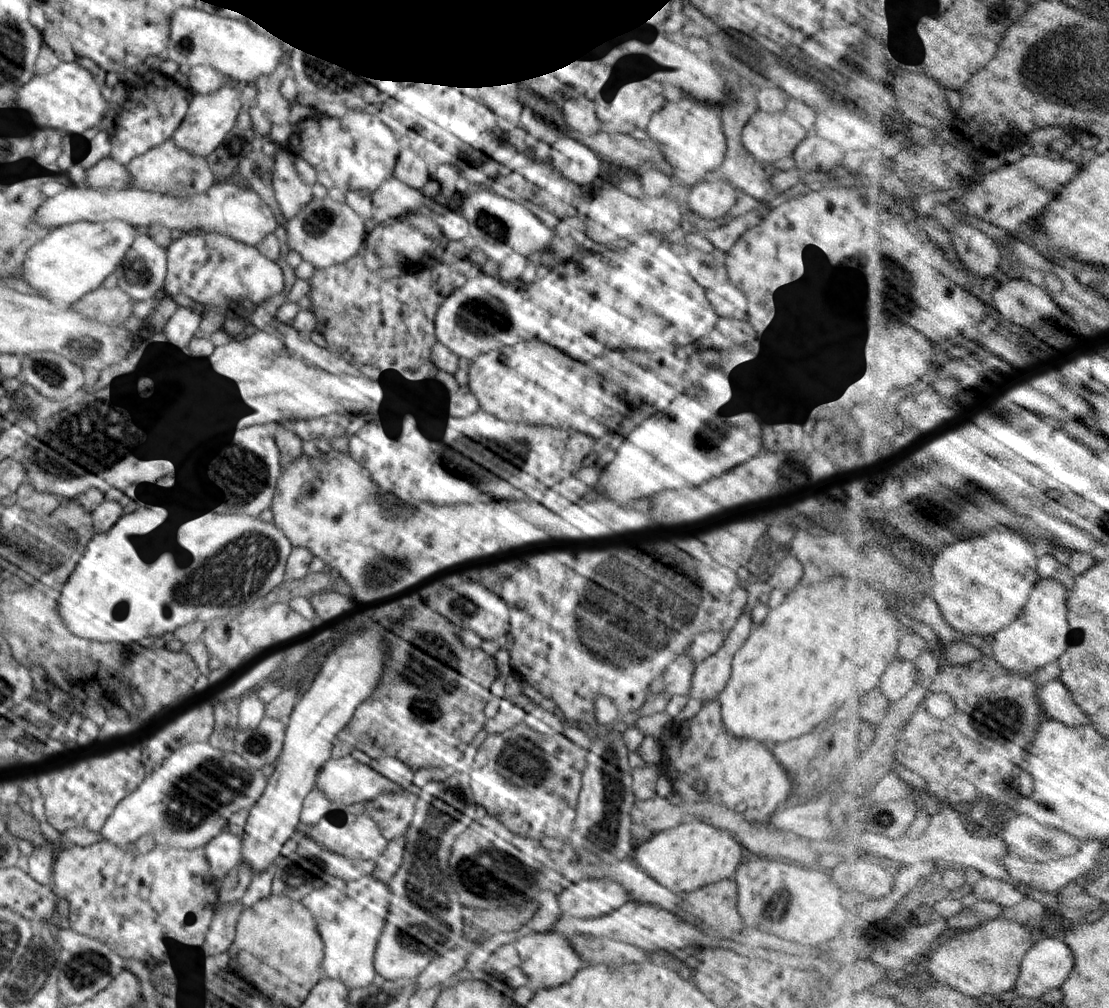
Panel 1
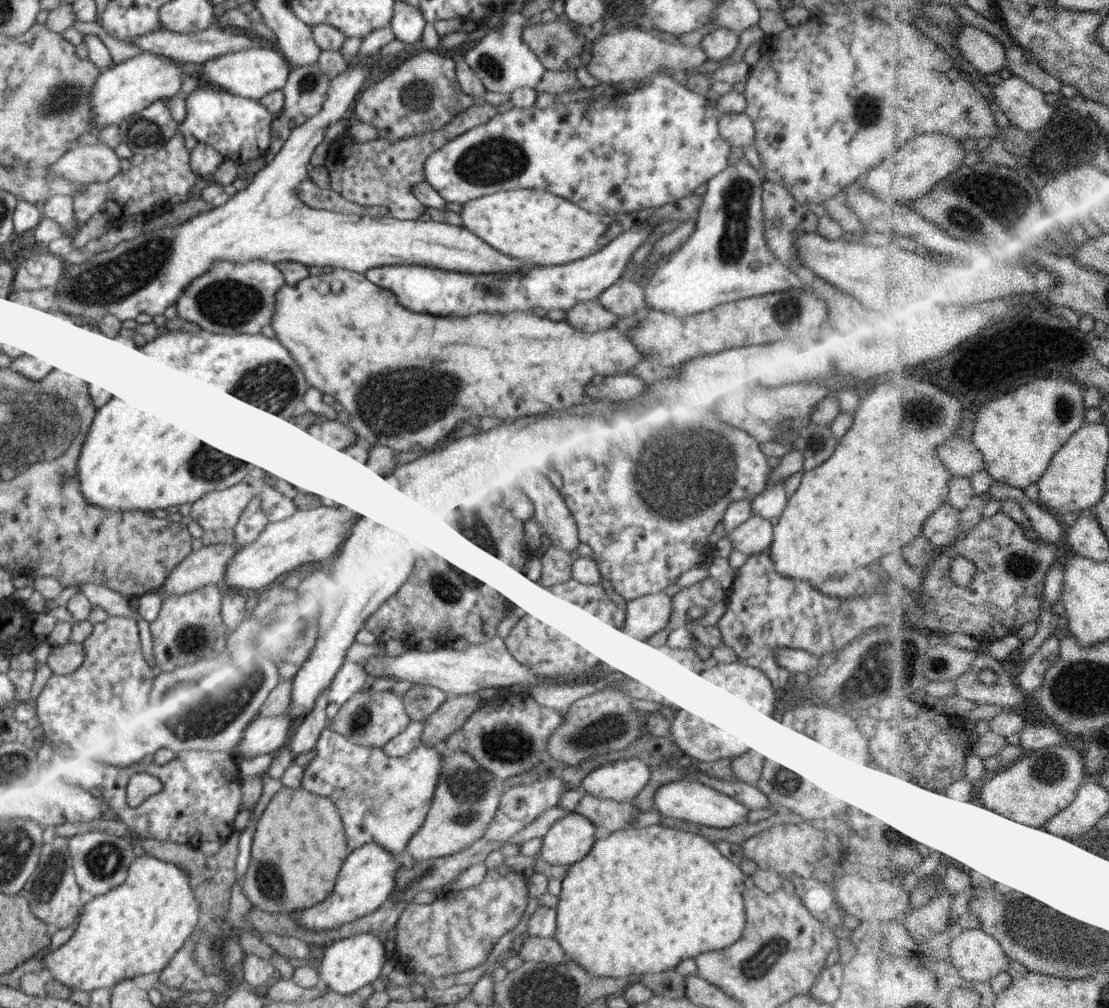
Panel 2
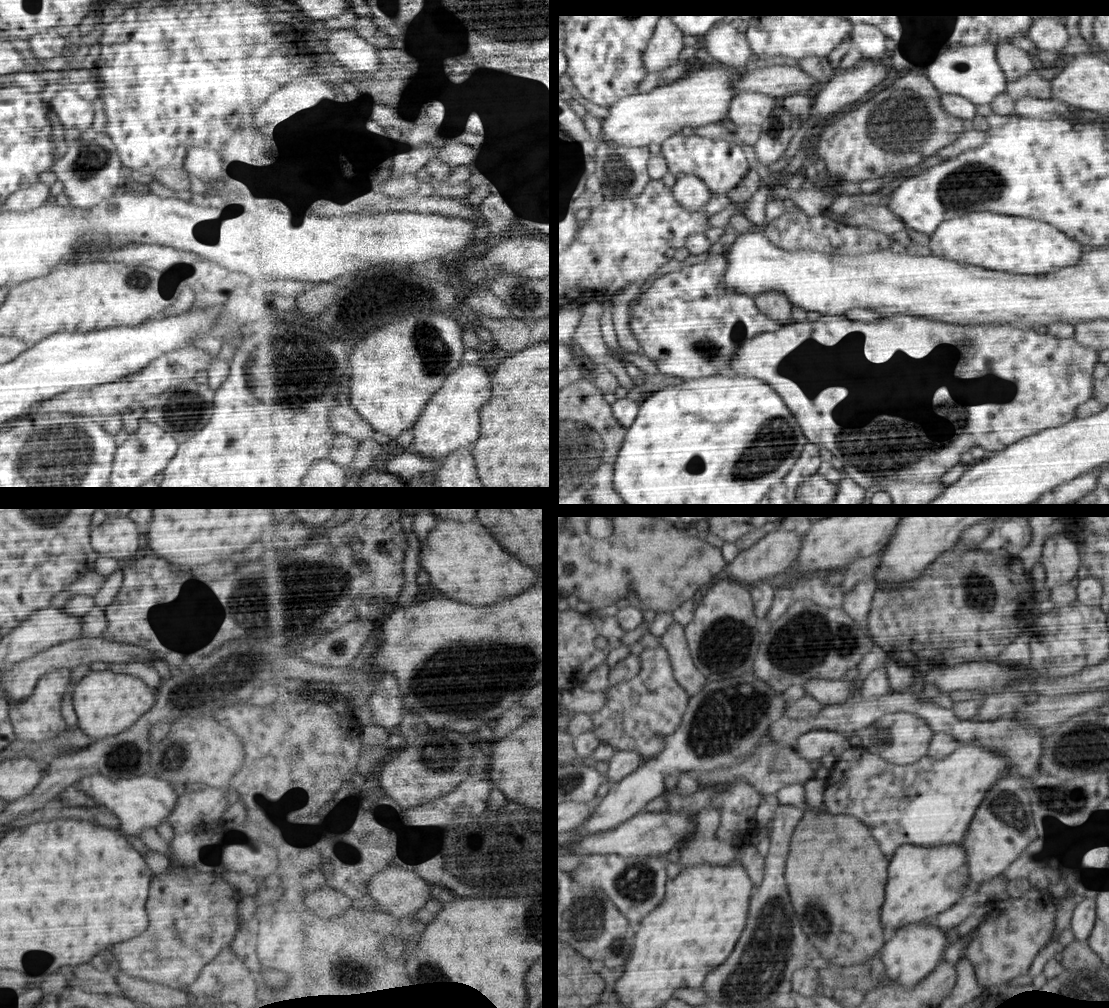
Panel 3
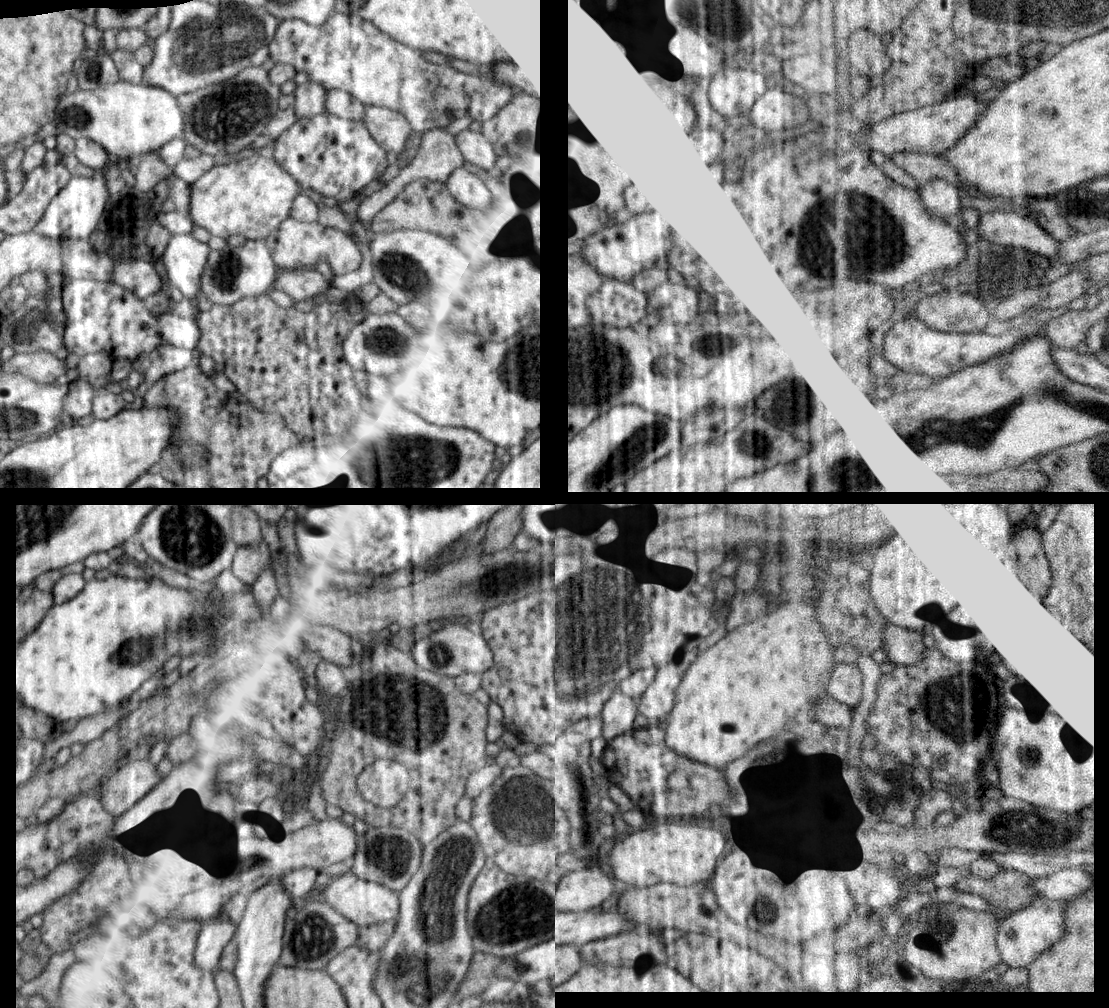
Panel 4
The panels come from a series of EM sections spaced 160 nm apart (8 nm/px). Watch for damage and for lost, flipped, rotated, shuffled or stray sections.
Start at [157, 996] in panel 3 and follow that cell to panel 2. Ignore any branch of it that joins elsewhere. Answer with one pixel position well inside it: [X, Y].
[701, 992]

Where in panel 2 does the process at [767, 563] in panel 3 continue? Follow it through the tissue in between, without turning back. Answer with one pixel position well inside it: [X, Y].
[206, 566]

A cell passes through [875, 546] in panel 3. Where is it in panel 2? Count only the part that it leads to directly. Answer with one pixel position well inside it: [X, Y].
[313, 536]

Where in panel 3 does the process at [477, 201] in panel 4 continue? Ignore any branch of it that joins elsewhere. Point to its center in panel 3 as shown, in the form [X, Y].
[1048, 36]

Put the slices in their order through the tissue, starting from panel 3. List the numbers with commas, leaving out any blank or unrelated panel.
3, 2, 1, 4

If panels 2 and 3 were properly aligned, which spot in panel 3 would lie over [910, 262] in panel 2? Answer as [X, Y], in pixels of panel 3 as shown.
[278, 218]

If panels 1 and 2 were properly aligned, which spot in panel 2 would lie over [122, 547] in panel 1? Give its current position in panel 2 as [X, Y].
[117, 419]

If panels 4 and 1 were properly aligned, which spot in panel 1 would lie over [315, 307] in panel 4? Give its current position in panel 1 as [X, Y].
[419, 269]

